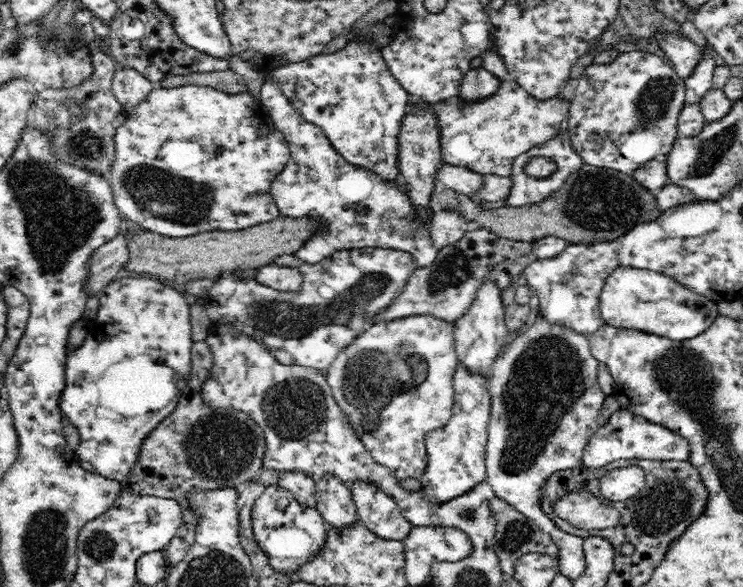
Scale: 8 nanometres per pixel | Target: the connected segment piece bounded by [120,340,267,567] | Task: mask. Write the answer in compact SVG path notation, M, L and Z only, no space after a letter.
M206 340L192 343L191 363L188 384L179 392L175 410L144 440L138 466L131 476L120 482L122 488L134 493L176 500L183 509L182 524L164 548L169 567L184 560L195 540L196 525L202 520L202 513L196 512L188 496L192 492L234 488L246 480L257 479L267 448L263 428L247 412L235 408L210 408L202 400L202 384L211 378L217 366L214 351Z

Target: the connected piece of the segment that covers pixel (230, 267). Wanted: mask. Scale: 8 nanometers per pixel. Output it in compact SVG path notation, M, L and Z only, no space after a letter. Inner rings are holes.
M280 215L275 220L245 230L202 232L184 239L166 237L145 230L134 234L128 232L125 237L131 258L123 264L123 268L131 273L155 274L185 285L191 280L257 269L274 262L279 256L294 255L308 240L328 228L329 222L321 220L320 217Z

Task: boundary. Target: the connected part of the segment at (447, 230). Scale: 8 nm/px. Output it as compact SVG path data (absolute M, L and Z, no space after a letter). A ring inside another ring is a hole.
M436 211L429 222L429 237L436 250L451 246L464 237L472 226L456 211Z

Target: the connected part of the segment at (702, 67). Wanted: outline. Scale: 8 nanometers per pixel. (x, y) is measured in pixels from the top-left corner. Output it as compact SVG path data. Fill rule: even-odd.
M704 47L701 48L701 52L703 54L695 66L693 74L684 79L684 84L687 86L686 103L697 106L703 102L704 96L713 88L713 72L716 68L714 59L705 54Z

